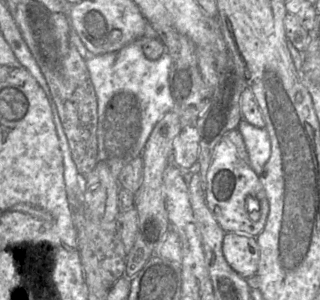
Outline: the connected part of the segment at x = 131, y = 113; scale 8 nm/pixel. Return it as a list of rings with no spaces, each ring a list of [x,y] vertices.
[[[138,39],[116,52],[94,55],[93,58],[86,61],[98,103],[95,125],[98,146],[97,158],[100,164],[106,164],[112,175],[115,176],[119,176],[128,162],[141,155],[154,126],[174,108],[174,99],[169,86],[171,56],[164,52],[159,59],[149,60],[143,53],[142,45],[143,39]]]

